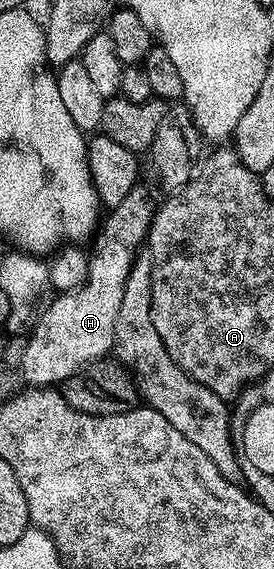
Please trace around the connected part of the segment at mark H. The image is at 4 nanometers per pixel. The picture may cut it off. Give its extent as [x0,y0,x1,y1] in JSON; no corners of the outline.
[19,187,153,387]

